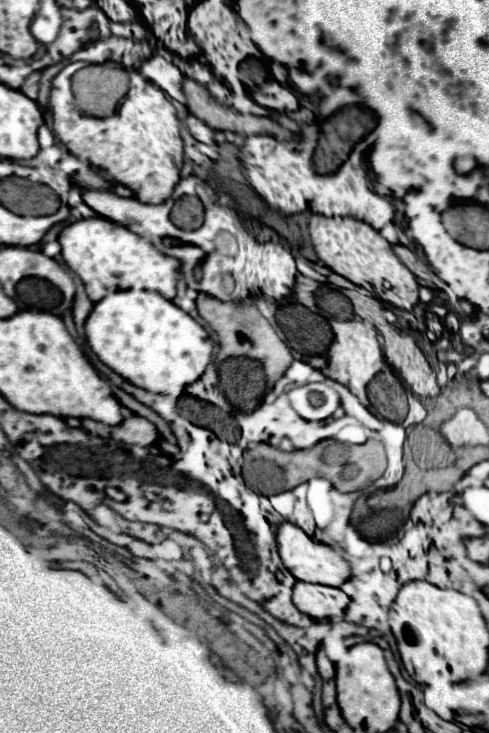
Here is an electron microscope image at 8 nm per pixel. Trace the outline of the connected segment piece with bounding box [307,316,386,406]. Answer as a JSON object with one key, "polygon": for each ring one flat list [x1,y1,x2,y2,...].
{"polygon":[[354,316,352,320,330,320,330,326,334,332,334,340,332,340,328,352,324,354,324,357,323,354,311,356,307,363,332,380,344,384,364,406,370,406,368,398,366,398,366,386,386,366,376,332,372,332,358,316]]}

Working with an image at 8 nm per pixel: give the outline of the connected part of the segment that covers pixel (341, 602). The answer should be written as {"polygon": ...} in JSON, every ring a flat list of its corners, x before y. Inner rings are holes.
{"polygon":[[296,582,292,590,292,602,302,614,314,620,324,620,324,618,342,616,350,598,338,588]]}

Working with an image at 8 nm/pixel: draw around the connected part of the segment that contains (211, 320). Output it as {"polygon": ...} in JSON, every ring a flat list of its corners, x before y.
{"polygon":[[204,292,198,294,196,298,196,308,198,314,208,322,208,326,218,334,220,338,220,358,230,358,230,356,248,356,258,362,262,362,262,368,266,372,268,380,268,390,276,384,280,376,288,370,288,366,294,362,290,348,278,338,274,328,268,324,268,320,258,312,254,304,246,302,222,302,214,296,208,296]]}

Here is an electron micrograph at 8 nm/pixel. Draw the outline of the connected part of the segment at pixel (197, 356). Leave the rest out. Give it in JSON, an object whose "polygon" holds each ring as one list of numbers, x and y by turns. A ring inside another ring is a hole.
{"polygon":[[120,290,102,298,100,302,94,304,86,320,86,340,92,352,108,368,112,368,116,374,120,374,124,380,132,382,134,386,154,394,164,394,176,388,182,390,184,386,196,382,212,358,212,340,208,332,192,316,188,316,184,310,174,306,158,292]]}

